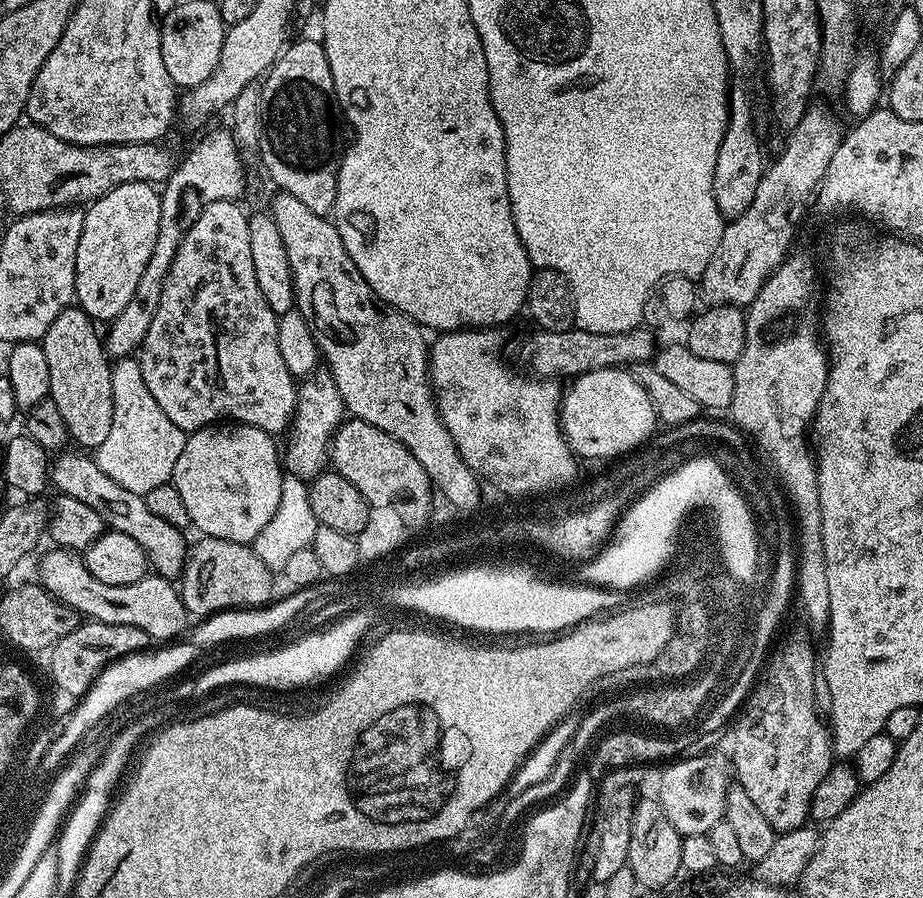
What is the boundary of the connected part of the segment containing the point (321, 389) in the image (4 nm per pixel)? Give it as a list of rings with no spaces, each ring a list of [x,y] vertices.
[[[317,370],[299,385],[296,394],[296,409],[292,415],[291,425],[286,433],[288,449],[283,449],[282,464],[291,475],[301,476],[311,481],[325,471],[330,460],[332,436],[346,419],[346,409],[342,402],[342,394],[338,394],[338,386],[334,378],[326,370]]]

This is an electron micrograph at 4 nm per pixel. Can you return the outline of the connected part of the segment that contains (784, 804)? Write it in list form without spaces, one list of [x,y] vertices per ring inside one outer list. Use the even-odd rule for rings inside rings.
[[[792,636],[775,649],[730,728],[730,763],[738,787],[750,794],[778,834],[809,823],[814,790],[834,763],[830,728],[816,709],[818,652],[816,656],[813,641],[804,636]]]

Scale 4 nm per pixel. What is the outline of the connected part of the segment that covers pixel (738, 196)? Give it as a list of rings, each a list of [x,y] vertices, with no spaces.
[[[740,88],[731,89],[728,123],[722,146],[718,146],[718,162],[714,166],[714,202],[718,202],[718,210],[725,218],[735,218],[742,214],[742,210],[748,209],[750,202],[754,202],[754,193],[758,190],[758,182],[766,167],[764,152],[760,149],[760,136],[752,125],[752,100]]]

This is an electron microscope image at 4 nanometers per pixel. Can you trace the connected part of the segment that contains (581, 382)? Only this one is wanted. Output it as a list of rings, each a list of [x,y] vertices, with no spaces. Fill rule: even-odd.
[[[623,367],[603,368],[575,377],[560,401],[560,427],[577,457],[608,460],[637,451],[658,428],[650,394]]]

